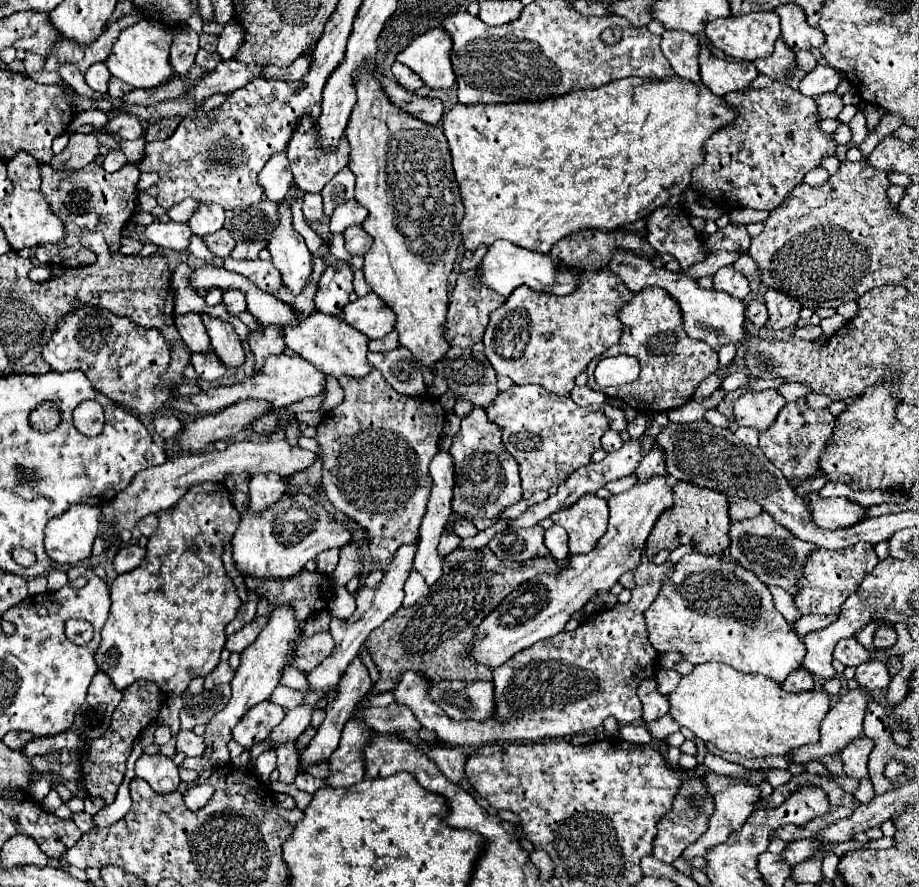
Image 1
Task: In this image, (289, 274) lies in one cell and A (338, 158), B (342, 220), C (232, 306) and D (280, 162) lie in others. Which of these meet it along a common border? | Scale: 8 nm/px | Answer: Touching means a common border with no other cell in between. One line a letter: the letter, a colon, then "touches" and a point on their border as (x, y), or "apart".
A: touches (297, 185)
B: apart
C: apart
D: touches (286, 194)

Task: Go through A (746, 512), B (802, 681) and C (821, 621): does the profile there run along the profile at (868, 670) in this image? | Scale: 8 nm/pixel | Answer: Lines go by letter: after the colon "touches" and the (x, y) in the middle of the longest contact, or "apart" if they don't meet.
A: apart
B: apart
C: apart

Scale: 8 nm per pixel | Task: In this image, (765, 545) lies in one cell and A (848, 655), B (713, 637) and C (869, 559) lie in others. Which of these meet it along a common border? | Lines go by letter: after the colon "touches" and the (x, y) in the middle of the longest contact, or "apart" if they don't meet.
A: apart
B: touches (752, 572)
C: touches (802, 571)

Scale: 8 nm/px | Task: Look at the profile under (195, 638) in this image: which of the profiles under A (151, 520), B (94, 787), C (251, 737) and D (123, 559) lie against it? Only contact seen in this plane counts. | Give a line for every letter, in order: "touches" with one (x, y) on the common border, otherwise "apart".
A: touches (156, 527)
B: touches (147, 681)
C: apart
D: touches (137, 566)

